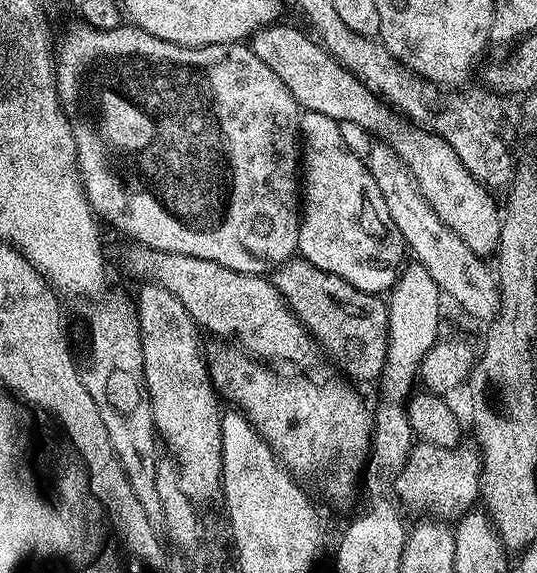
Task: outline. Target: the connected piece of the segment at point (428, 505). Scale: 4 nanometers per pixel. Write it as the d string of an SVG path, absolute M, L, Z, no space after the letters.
M424 440L412 445L403 471L395 482L398 501L408 511L427 509L431 513L428 515L443 520L451 520L470 511L480 497L481 469L480 451L474 445L471 446L465 447L458 454L458 449L435 446Z

